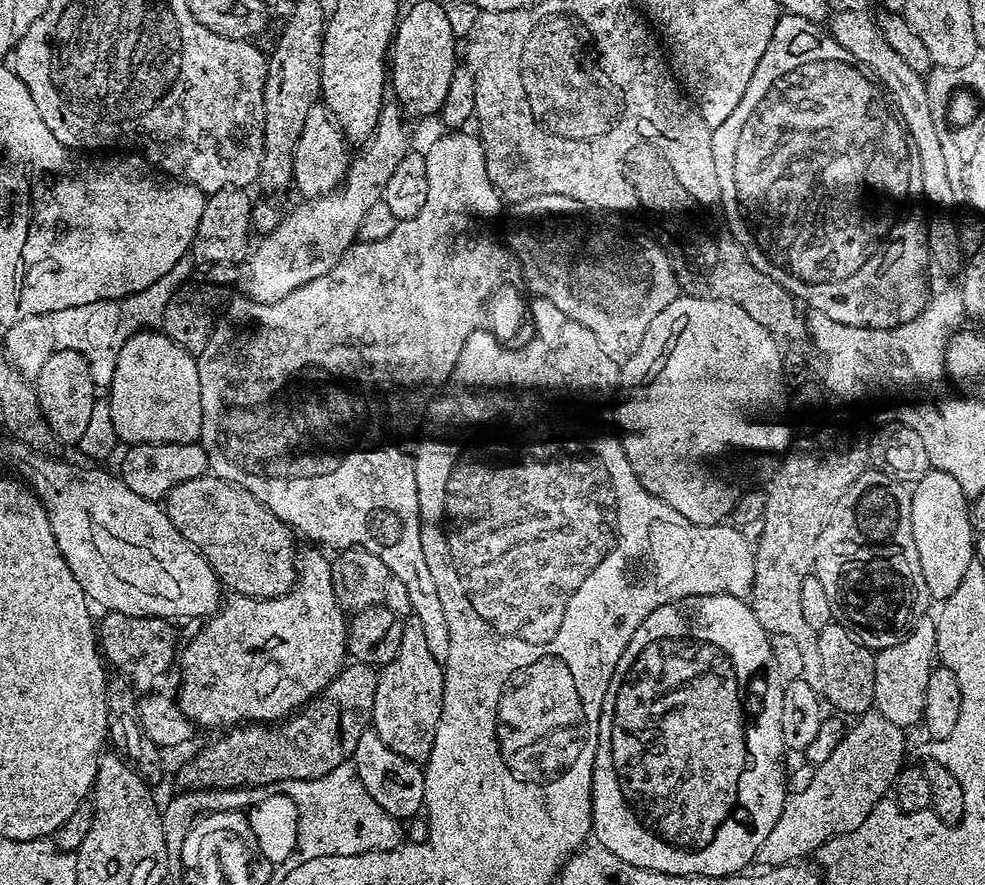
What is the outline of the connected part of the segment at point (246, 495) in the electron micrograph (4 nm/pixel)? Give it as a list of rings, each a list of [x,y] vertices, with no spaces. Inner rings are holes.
[[[205,474],[174,486],[166,497],[166,511],[183,538],[208,560],[221,585],[229,584],[233,593],[269,600],[296,585],[297,537],[250,490],[220,476]]]

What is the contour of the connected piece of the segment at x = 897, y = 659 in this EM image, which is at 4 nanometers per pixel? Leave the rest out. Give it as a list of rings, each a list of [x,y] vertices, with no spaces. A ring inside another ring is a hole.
[[[921,615],[912,625],[907,636],[901,638],[894,646],[881,648],[875,653],[874,662],[874,708],[882,714],[882,718],[890,718],[899,728],[911,729],[911,724],[921,723],[926,706],[926,685],[930,683],[930,674],[937,663],[936,655],[936,622],[931,615]]]

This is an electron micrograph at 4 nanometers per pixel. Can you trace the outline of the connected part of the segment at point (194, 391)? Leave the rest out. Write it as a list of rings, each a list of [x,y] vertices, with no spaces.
[[[139,330],[133,333],[133,335],[118,348],[117,364],[110,368],[110,373],[112,373],[112,389],[106,394],[106,401],[110,408],[110,418],[113,419],[116,439],[128,446],[134,444],[190,444],[199,441],[200,438],[200,427],[202,426],[202,394],[198,386],[196,356],[193,355],[193,353],[188,353],[187,350],[183,348],[185,345],[181,343],[179,339],[177,339],[178,341],[171,340],[170,337],[163,336],[163,334],[158,331],[160,330]]]

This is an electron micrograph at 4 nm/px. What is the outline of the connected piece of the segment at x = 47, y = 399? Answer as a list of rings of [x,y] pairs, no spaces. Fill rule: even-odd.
[[[57,347],[50,354],[50,358],[46,358],[46,363],[35,378],[34,387],[38,394],[38,402],[42,406],[42,414],[61,445],[79,445],[82,434],[86,431],[91,411],[98,399],[92,375],[94,369],[87,365],[82,352]]]

